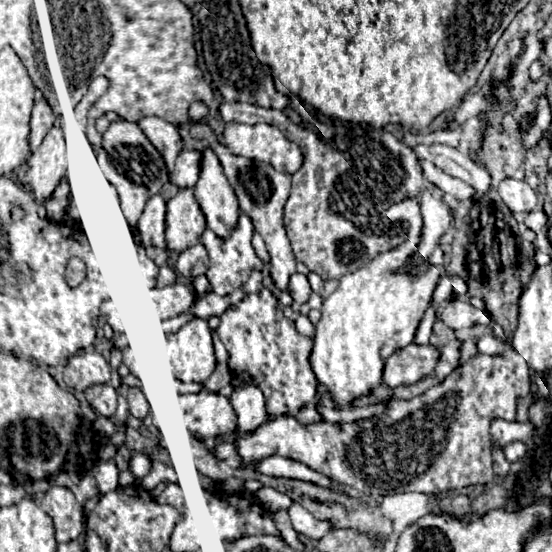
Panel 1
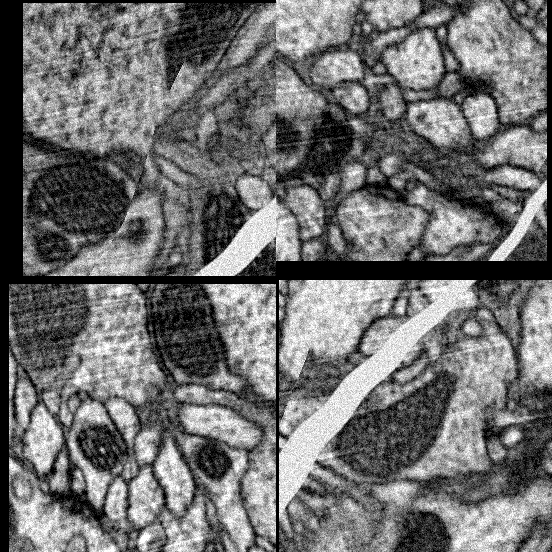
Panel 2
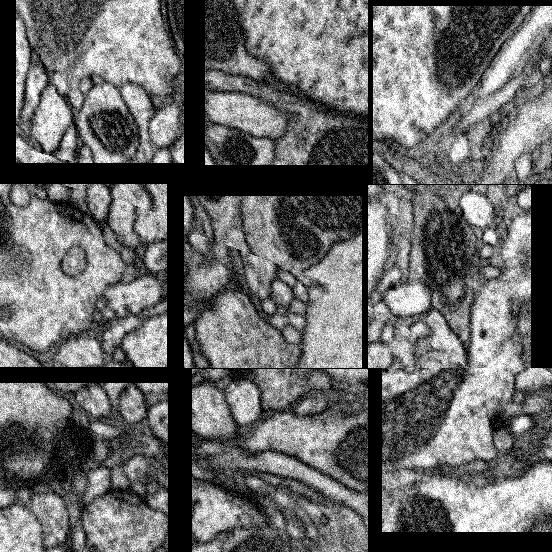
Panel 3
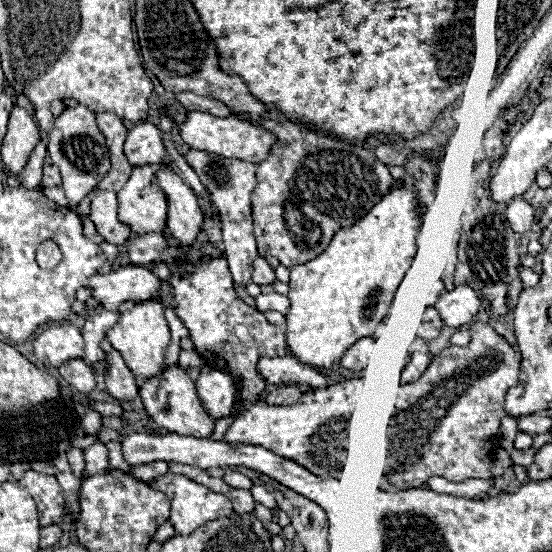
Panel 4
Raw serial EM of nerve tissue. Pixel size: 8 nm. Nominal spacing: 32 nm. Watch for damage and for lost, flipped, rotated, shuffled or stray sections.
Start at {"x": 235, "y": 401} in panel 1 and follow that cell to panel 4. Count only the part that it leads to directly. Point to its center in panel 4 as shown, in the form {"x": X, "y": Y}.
{"x": 216, "y": 390}

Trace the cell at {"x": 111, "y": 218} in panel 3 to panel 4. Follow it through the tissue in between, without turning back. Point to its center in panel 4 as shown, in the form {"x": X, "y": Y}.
{"x": 104, "y": 204}

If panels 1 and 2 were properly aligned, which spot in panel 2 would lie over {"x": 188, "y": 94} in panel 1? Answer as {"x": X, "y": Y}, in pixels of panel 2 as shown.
{"x": 144, "y": 376}

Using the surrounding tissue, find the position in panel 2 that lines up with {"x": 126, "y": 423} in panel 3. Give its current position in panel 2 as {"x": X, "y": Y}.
{"x": 386, "y": 120}

